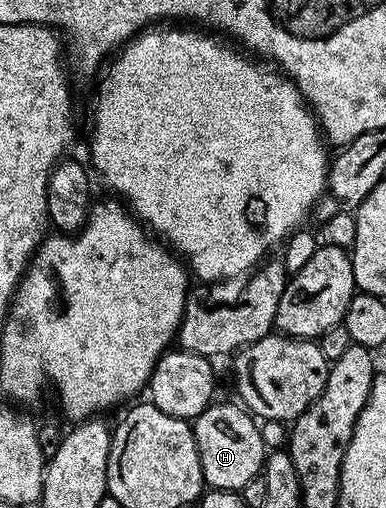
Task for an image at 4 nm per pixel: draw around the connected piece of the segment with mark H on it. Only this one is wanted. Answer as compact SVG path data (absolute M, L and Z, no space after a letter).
M214 401L199 417L192 419L195 444L199 448L199 464L203 468L206 487L240 492L252 478L262 473L267 457L258 419L240 405Z

